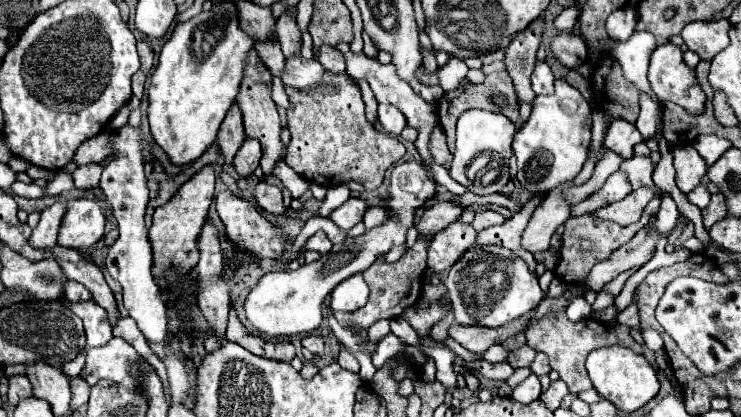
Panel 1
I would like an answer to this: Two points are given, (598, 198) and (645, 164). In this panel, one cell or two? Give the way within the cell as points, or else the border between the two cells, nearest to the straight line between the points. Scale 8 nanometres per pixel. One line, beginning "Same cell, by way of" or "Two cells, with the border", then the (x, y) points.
Two cells, with the border (620, 168), (626, 173), (626, 178), (628, 178), (628, 182), (630, 183), (630, 186), (632, 186), (632, 190)

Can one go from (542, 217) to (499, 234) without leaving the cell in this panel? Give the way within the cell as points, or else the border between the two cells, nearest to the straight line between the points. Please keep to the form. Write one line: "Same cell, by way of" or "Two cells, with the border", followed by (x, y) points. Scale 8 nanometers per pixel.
Two cells, with the border (534, 254), (524, 250), (521, 241), (533, 211), (544, 200)

